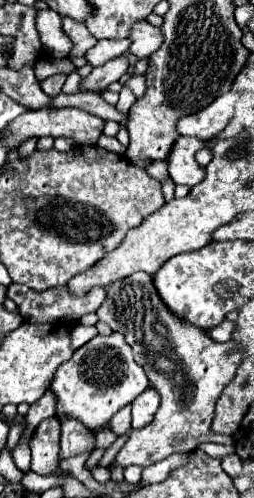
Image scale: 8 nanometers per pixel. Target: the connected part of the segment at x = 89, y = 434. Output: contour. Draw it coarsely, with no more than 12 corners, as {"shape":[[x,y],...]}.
{"shape":[[74,417],[62,425],[60,459],[96,447],[96,435]]}

